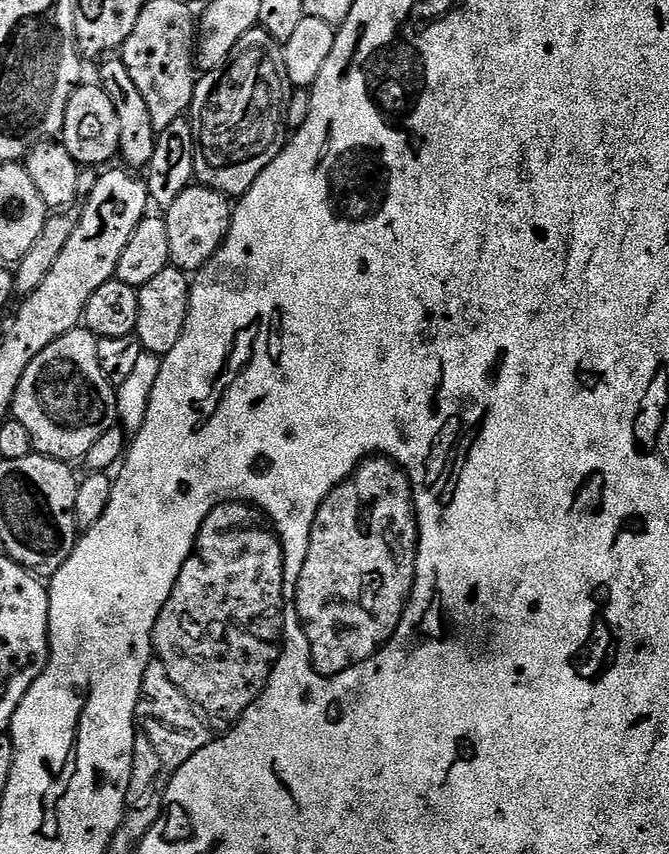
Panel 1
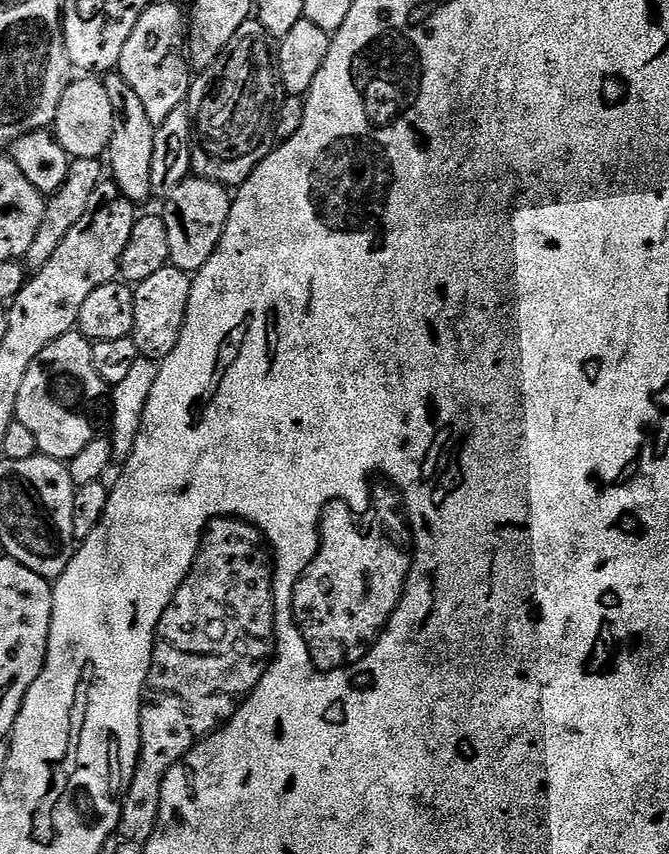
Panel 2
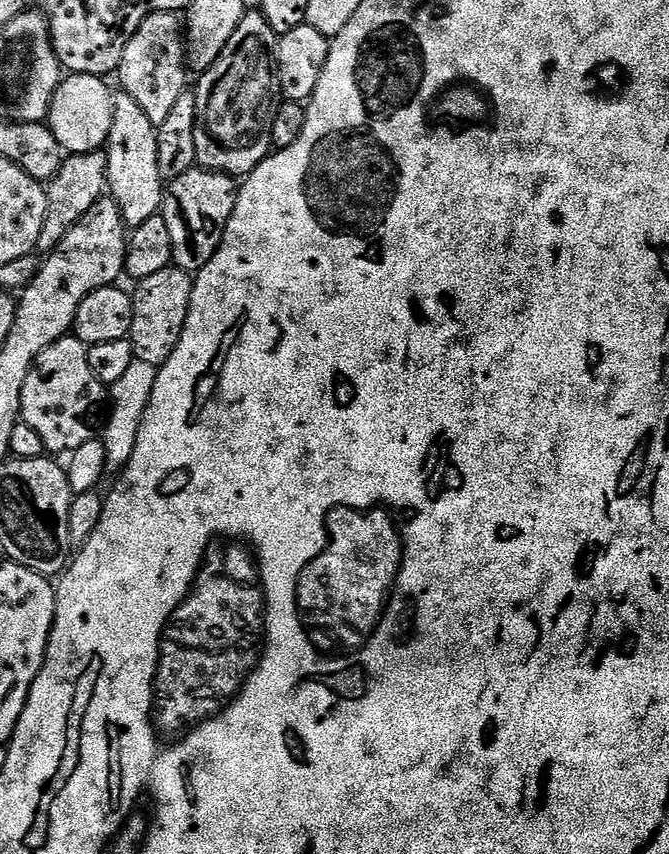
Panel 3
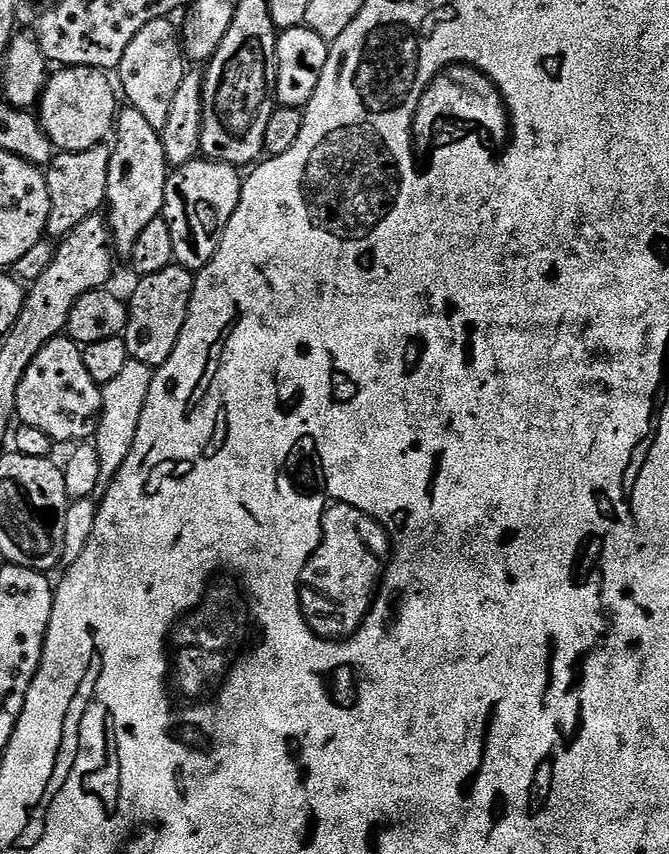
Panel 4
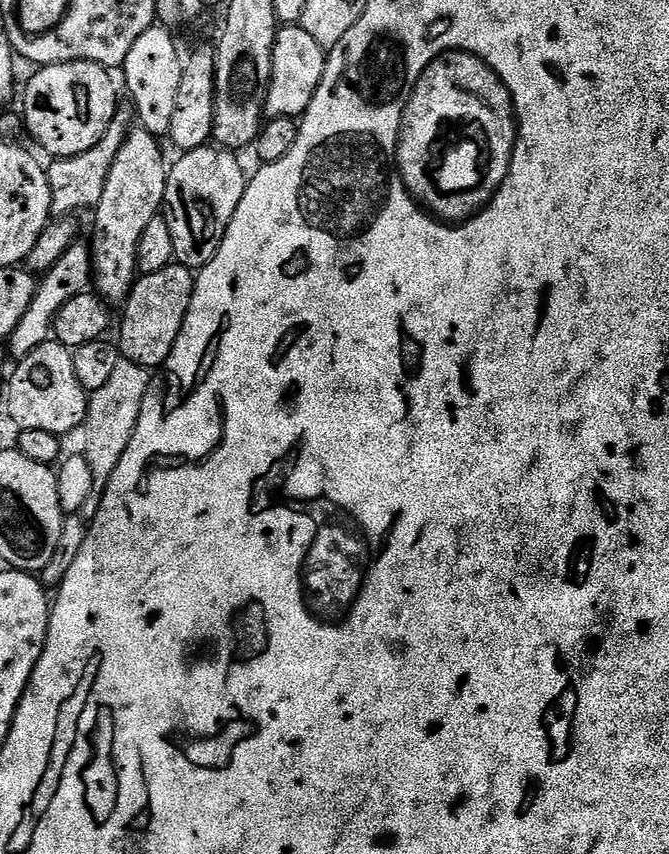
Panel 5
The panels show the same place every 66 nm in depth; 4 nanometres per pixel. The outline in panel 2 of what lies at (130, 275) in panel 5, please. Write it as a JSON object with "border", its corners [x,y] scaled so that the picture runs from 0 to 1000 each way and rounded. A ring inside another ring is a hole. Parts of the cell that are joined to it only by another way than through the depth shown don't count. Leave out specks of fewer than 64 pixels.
{"border":[[[161,87],[152,94],[158,110],[164,110],[164,119],[173,130],[167,164],[161,167],[160,181],[164,187],[166,210],[178,217],[199,237],[211,237],[220,230],[229,228],[227,213],[224,211],[224,197],[230,190],[230,162],[233,160],[235,146],[224,143],[206,110],[194,102],[194,96],[178,87]]]}

